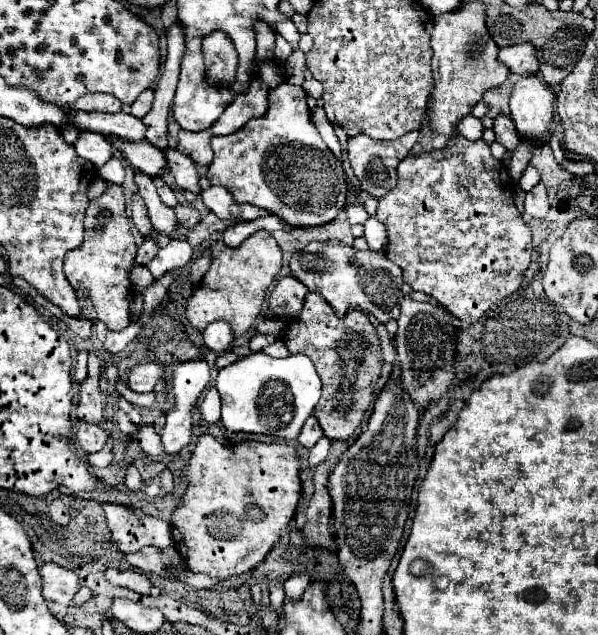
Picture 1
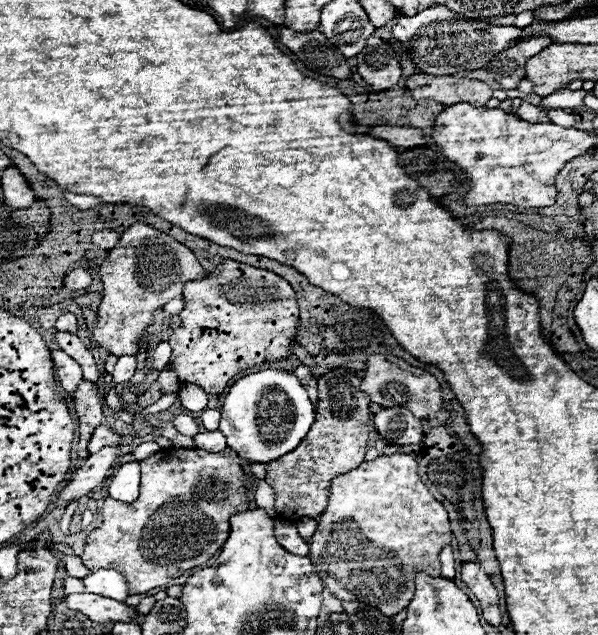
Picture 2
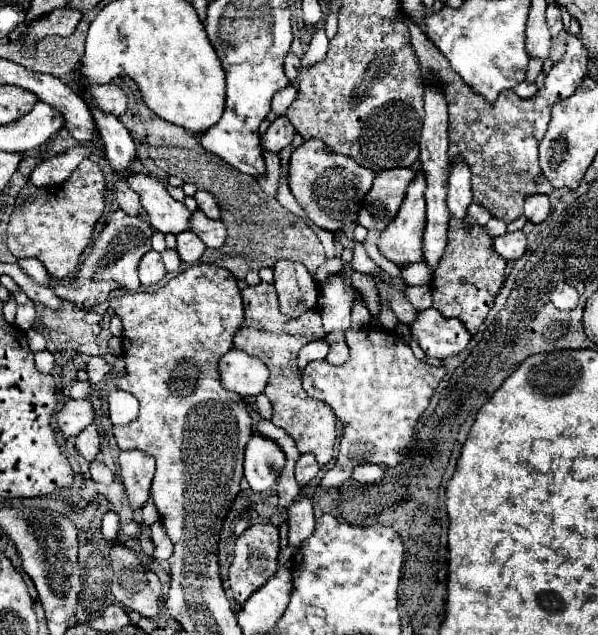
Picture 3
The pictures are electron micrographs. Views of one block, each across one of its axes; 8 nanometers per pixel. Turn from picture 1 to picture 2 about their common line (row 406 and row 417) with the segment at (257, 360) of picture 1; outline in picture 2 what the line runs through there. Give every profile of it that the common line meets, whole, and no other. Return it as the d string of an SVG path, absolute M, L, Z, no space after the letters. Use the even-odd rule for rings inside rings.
M266 368L240 378L230 388L222 406L220 432L240 458L252 464L268 464L292 452L314 424L314 418L314 406L298 378L286 370Z

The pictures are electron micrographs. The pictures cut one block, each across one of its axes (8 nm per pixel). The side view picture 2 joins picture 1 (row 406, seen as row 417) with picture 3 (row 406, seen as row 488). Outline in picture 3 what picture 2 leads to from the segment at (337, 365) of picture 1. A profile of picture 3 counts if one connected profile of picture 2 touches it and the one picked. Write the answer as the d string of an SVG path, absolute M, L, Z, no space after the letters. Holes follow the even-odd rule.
M260 282L256 286L244 286L242 302L244 302L246 318L244 318L242 326L238 328L238 334L234 334L234 348L260 358L270 368L270 380L268 380L264 394L270 398L270 402L274 406L272 422L276 426L284 428L294 438L294 442L302 454L314 454L316 460L320 462L320 466L326 466L332 460L332 448L334 448L334 440L338 436L338 432L336 432L338 420L328 404L308 398L308 394L302 388L302 378L300 378L302 374L298 372L296 358L298 358L298 352L302 346L314 342L314 340L326 338L328 346L330 346L326 362L330 362L330 364L346 362L350 352L348 352L346 340L344 340L344 332L336 330L326 336L318 310L308 310L300 318L286 318L278 310L278 298L276 298L274 286L266 284L266 282Z

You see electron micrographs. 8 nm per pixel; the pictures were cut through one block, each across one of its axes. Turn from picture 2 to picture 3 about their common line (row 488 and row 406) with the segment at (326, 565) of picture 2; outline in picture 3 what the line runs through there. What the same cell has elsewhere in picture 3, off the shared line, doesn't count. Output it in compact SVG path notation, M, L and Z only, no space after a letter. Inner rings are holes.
M378 326L346 330L346 344L350 348L348 362L332 366L324 360L314 360L308 362L302 374L302 386L308 396L326 402L342 424L336 466L330 468L320 482L326 490L346 482L356 466L402 464L418 434L416 424L428 408L436 386L448 372L446 366L436 368L418 360L412 348L402 342L396 332Z

